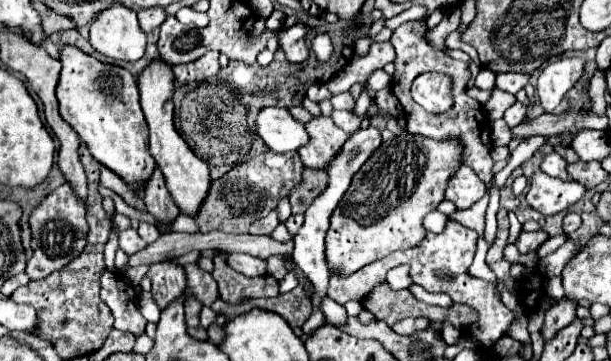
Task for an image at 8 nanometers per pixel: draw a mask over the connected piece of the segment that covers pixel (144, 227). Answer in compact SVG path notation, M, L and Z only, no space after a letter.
M140 223L138 235L140 235L146 243L152 243L152 241L156 241L156 239L160 237L160 231L158 231L154 225L150 225L150 223Z

